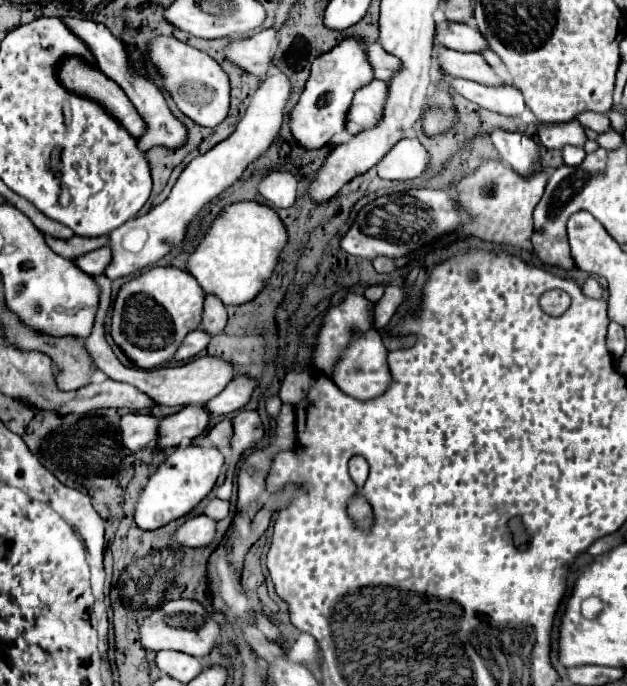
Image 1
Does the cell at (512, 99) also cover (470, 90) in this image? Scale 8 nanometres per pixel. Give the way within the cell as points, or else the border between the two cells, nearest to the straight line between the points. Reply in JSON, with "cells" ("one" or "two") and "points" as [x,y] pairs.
{"cells":"one","points":[[491,96]]}

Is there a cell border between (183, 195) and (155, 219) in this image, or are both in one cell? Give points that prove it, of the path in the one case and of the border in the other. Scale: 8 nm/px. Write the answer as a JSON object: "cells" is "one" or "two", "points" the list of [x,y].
{"cells":"one","points":[[172,208]]}

